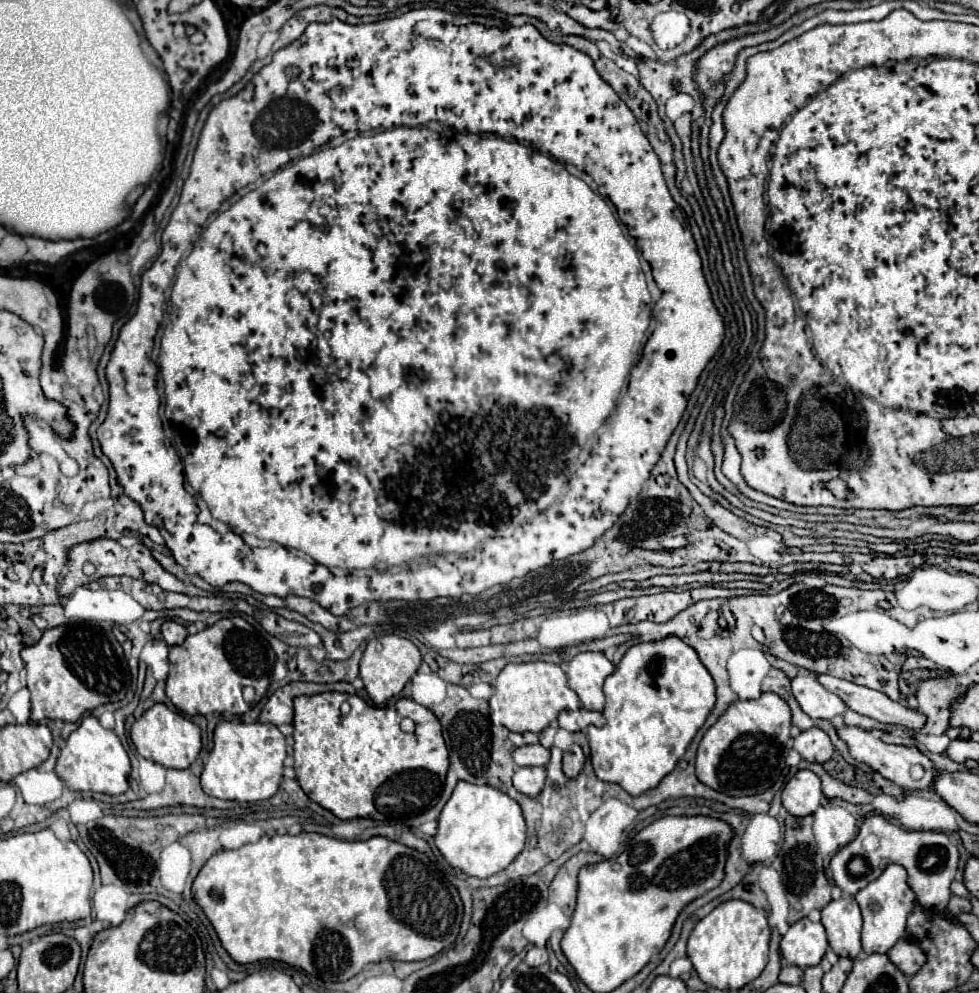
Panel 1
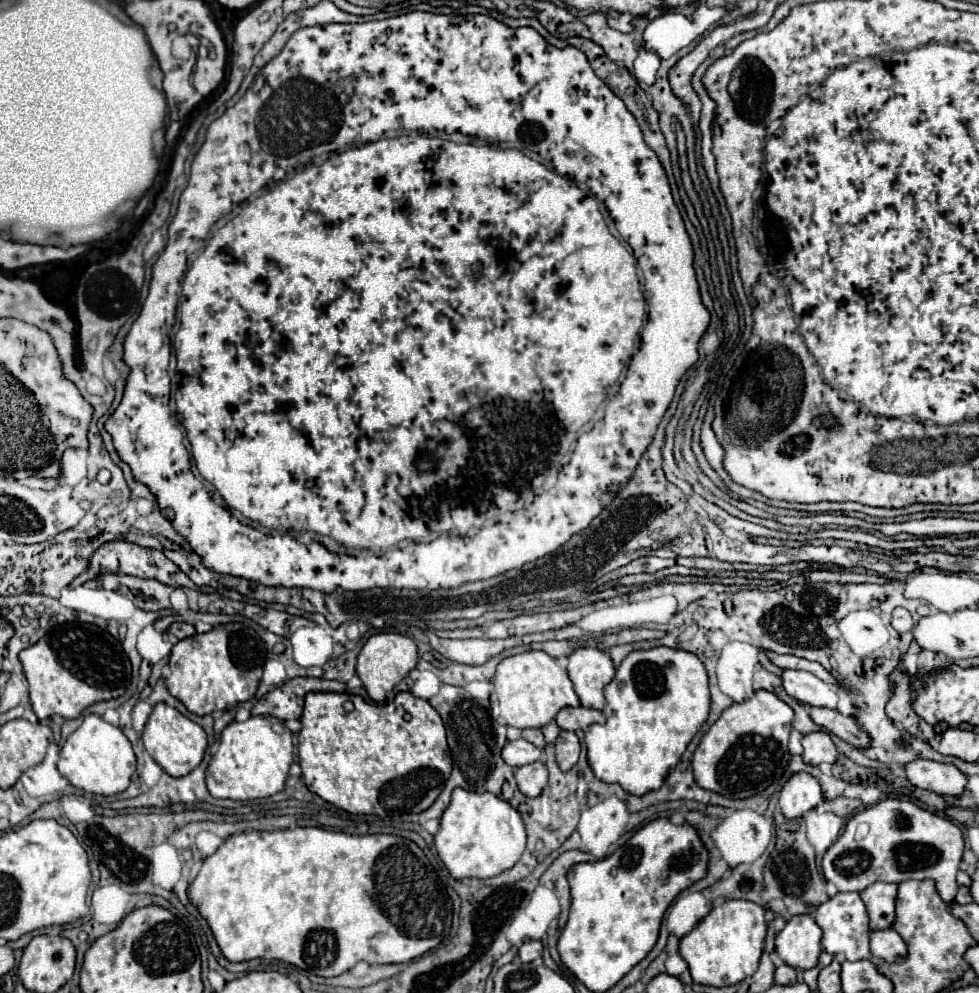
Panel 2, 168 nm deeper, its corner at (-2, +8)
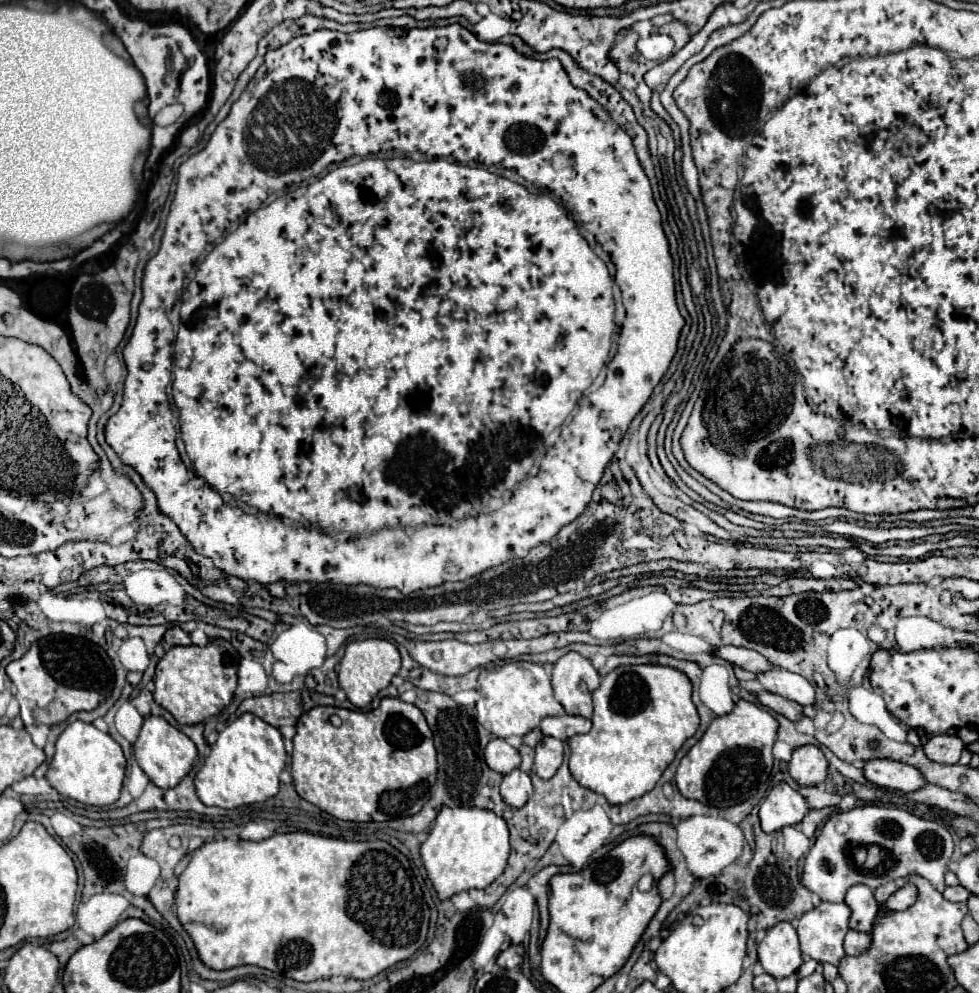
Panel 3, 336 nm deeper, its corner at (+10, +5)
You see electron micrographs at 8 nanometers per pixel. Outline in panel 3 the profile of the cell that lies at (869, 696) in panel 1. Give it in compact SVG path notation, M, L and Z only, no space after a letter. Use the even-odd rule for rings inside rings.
M721 646L715 650L715 656L735 664L735 666L741 666L745 670L751 670L751 672L767 672L771 668L775 668L765 656L761 656L759 652L755 650L747 650L747 648L737 648L737 646Z

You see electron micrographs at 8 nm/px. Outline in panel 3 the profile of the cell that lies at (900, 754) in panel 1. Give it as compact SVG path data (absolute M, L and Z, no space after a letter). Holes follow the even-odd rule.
M761 692L757 694L759 702L771 710L775 710L777 714L783 714L787 716L791 722L799 722L803 720L803 706L797 704L797 702L791 702L791 700L785 700L783 696L775 696L771 692Z

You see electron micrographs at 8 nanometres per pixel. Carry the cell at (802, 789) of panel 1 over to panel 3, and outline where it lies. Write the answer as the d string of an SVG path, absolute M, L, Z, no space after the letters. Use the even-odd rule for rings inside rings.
M779 782L763 800L759 818L765 832L781 830L787 824L797 824L809 812L805 798L787 782Z

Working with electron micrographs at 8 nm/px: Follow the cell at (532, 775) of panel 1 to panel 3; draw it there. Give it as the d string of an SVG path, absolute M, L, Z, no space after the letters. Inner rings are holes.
M515 768L513 772L503 776L501 796L507 804L511 804L515 808L521 808L529 800L531 794L533 794L533 786L531 786L531 778L529 778L527 772Z

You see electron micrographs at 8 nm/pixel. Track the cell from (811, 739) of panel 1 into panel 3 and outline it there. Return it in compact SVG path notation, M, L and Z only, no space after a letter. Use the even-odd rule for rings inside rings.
M813 744L799 746L793 750L793 758L789 762L789 774L799 784L805 786L819 784L827 776L827 760L817 746Z

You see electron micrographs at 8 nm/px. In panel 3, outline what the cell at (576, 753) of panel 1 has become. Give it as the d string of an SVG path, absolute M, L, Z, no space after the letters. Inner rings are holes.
M545 736L535 748L535 772L541 778L551 778L563 764L563 742Z

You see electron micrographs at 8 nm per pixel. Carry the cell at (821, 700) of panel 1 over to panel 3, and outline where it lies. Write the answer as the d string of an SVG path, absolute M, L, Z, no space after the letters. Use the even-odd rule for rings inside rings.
M769 670L757 674L757 680L765 686L767 692L779 694L787 700L799 702L803 706L815 704L815 688L799 674L789 672L789 670Z

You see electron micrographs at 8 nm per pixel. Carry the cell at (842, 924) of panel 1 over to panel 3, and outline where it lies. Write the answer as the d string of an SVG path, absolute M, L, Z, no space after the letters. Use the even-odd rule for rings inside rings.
M821 902L817 908L805 912L797 926L801 952L817 962L839 966L845 958L843 942L849 932L849 918L851 908L845 902Z

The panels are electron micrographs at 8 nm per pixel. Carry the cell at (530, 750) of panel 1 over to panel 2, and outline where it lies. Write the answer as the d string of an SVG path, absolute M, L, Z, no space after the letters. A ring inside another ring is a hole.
M517 739L517 741L507 741L507 745L501 751L501 757L503 757L503 761L509 767L517 769L517 767L523 767L523 765L529 765L529 763L539 761L541 753L543 751L537 749L535 745L531 745L529 741Z

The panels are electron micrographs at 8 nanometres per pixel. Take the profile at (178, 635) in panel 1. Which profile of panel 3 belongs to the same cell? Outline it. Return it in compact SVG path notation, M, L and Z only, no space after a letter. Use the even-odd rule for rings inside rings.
M179 626L169 628L169 630L165 632L163 640L165 640L167 644L171 644L171 646L189 646L189 644L191 644L189 634L187 634L187 632L183 632Z

